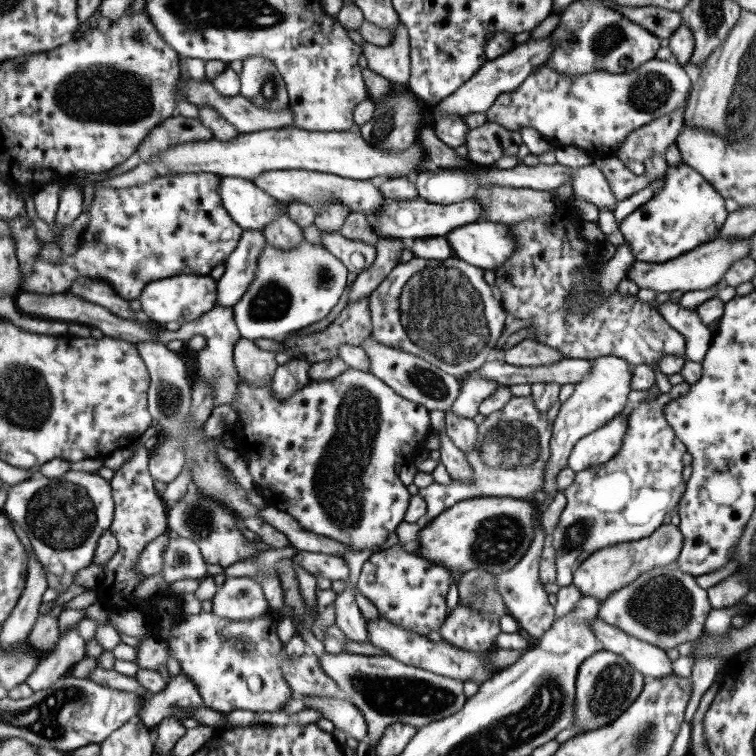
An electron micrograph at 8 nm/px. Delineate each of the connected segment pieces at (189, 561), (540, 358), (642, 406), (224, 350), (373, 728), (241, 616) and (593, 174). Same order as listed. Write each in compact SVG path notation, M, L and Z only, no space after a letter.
M169 538L169 543L163 551L161 575L167 583L185 578L202 579L207 576L205 561L197 545L189 539Z
M525 339L515 346L507 347L501 353L500 358L502 362L510 366L533 367L552 364L557 360L563 360L565 357L561 357L552 348L536 344L531 339Z
M682 381L671 385L667 394L658 393L651 402L640 402L633 405L633 411L627 415L627 429L623 433L619 452L615 453L605 464L594 468L587 468L574 474L571 484L563 488L565 506L559 513L555 527L547 536L547 543L555 554L555 583L559 587L572 584L573 564L575 558L583 551L589 554L603 547L617 543L633 542L649 536L663 522L665 514L677 510L679 499L683 495L685 482L681 479L681 456L686 452L685 446L675 436L673 428L667 424L664 416L664 407L671 400L688 392L689 384Z
M214 306L211 310L204 312L199 318L181 324L176 331L161 328L156 333L158 343L165 345L171 340L179 340L186 343L192 336L200 335L206 339L205 347L198 352L197 356L197 378L205 380L206 386L212 389L212 406L222 404L230 405L236 400L237 374L232 362L232 348L240 338L233 320L233 308L231 306Z
M324 651L319 656L318 664L319 668L325 672L325 676L329 676L335 682L341 697L353 703L353 706L363 714L367 724L365 741L371 746L377 744L385 727L391 723L409 724L418 729L457 712L467 700L465 694L463 694L463 683L459 682L459 680L407 666L407 664L393 660L387 655L370 656L344 652L330 654Z
M228 577L216 587L210 614L233 622L249 622L270 612L261 585L247 577Z
M594 164L571 169L572 195L595 204L597 210L613 212L617 200L611 194L603 173Z

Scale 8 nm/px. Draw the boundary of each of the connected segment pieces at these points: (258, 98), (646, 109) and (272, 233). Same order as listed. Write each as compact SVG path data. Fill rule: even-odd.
M247 57L242 60L242 69L238 76L238 94L257 107L277 111L288 106L285 84L273 61L265 57Z
M653 58L627 73L598 70L581 75L565 75L543 65L531 72L515 90L499 94L484 114L487 122L494 122L505 130L518 132L521 128L533 128L541 137L547 136L559 144L575 144L580 149L585 148L585 144L621 144L629 132L686 103L690 86L691 80L684 66L672 59L666 61Z
M286 211L279 213L273 221L265 224L262 235L264 242L273 245L275 249L291 249L303 241L301 227L297 226Z

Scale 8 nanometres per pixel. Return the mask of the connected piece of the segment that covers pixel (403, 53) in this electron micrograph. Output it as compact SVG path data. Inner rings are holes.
M397 20L393 40L389 45L378 47L363 42L360 47L366 58L366 66L392 85L406 85L409 78L408 35L401 20Z

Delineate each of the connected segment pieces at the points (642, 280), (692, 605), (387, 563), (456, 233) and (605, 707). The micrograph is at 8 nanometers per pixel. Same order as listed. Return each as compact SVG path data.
M715 238L665 263L633 261L625 270L623 277L631 279L638 289L651 289L655 292L705 290L721 280L731 263L747 257L747 251L749 251L749 238L741 238L741 240Z
M665 566L645 571L633 582L615 589L601 602L596 616L605 624L665 651L696 640L710 610L706 590L695 583L694 577L679 568Z
M397 544L365 555L357 572L356 591L370 600L379 616L399 627L426 636L441 626L448 615L446 596L455 580L443 566L405 552Z
M481 220L459 225L444 237L459 260L493 272L513 253L515 245L508 225Z
M603 648L591 653L577 669L571 726L581 728L580 735L609 724L635 700L642 686L643 674L639 674L623 656Z

